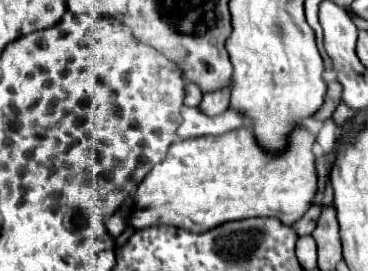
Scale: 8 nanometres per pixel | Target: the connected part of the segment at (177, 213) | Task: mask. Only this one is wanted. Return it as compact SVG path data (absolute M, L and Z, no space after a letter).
M298 126L290 134L288 152L280 156L266 154L252 134L252 128L240 128L226 132L222 136L208 136L208 138L190 138L188 142L174 142L168 148L166 158L152 168L152 172L140 182L134 192L134 206L126 224L134 230L144 230L152 226L174 226L188 232L208 232L224 222L244 220L254 216L274 216L282 224L292 226L304 212L310 208L312 198L316 196L316 168L314 168L314 154L312 154L314 136L304 128Z

